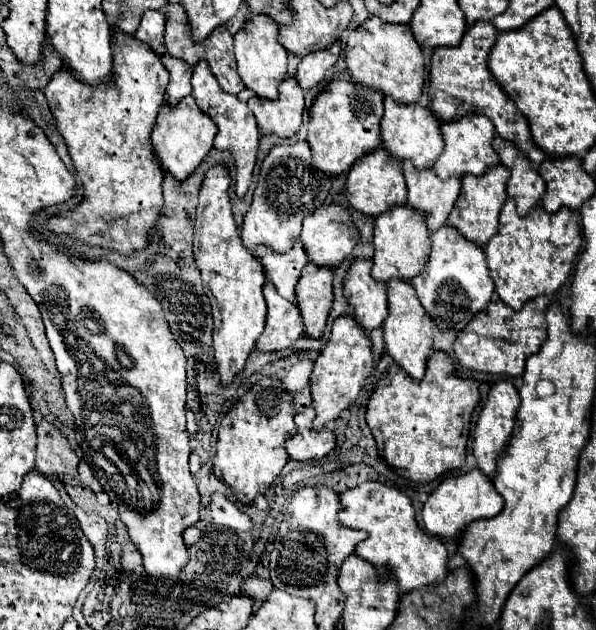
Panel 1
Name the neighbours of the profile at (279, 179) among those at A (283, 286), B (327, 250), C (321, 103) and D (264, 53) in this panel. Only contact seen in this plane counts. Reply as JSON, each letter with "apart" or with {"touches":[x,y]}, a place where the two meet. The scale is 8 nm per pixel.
{"A":{"touches":[276,251]},"B":{"touches":[304,219]},"C":{"touches":[312,163]},"D":"apart"}

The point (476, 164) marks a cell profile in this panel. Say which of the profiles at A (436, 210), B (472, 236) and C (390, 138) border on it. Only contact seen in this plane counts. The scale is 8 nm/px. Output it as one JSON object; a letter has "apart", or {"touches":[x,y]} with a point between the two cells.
{"A":{"touches":[443,179]},"B":{"touches":[483,174]},"C":{"touches":[442,145]}}

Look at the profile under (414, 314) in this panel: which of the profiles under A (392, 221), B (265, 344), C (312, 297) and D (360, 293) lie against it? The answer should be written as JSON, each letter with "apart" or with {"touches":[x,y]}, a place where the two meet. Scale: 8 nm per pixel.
{"A":{"touches":[398,280]},"B":"apart","C":"apart","D":{"touches":[387,306]}}

